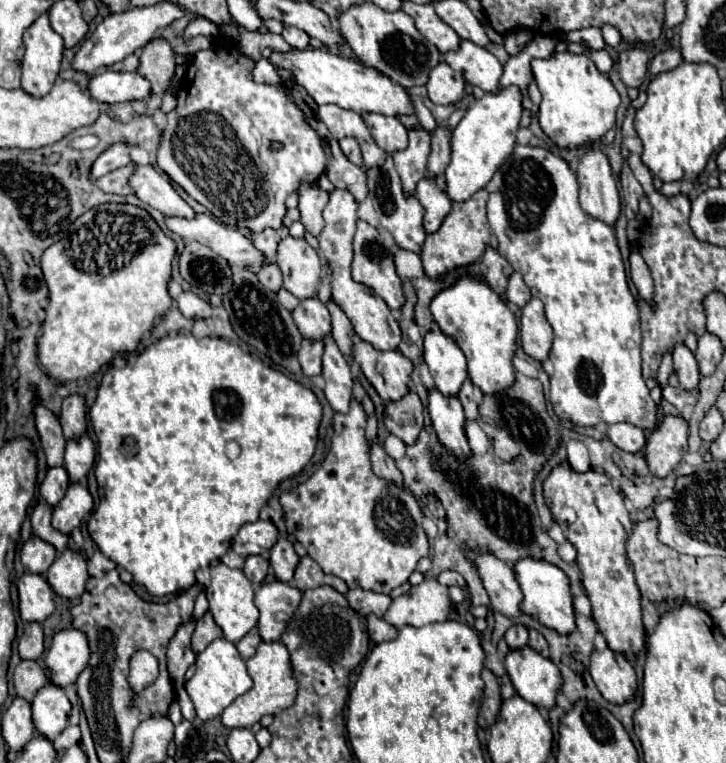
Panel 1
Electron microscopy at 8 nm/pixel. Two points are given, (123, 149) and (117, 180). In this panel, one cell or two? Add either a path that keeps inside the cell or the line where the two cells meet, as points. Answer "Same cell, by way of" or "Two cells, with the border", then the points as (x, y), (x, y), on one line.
Two cells, with the border (96, 182), (100, 177), (104, 177), (104, 175), (116, 169), (121, 169), (133, 163)

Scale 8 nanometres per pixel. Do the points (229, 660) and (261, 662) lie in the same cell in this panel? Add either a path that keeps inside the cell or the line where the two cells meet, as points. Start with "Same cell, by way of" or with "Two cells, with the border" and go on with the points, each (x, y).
Two cells, with the border (220, 717), (224, 709), (234, 699), (244, 695), (246, 691), (252, 688), (253, 681), (250, 675), (248, 675), (246, 660)

